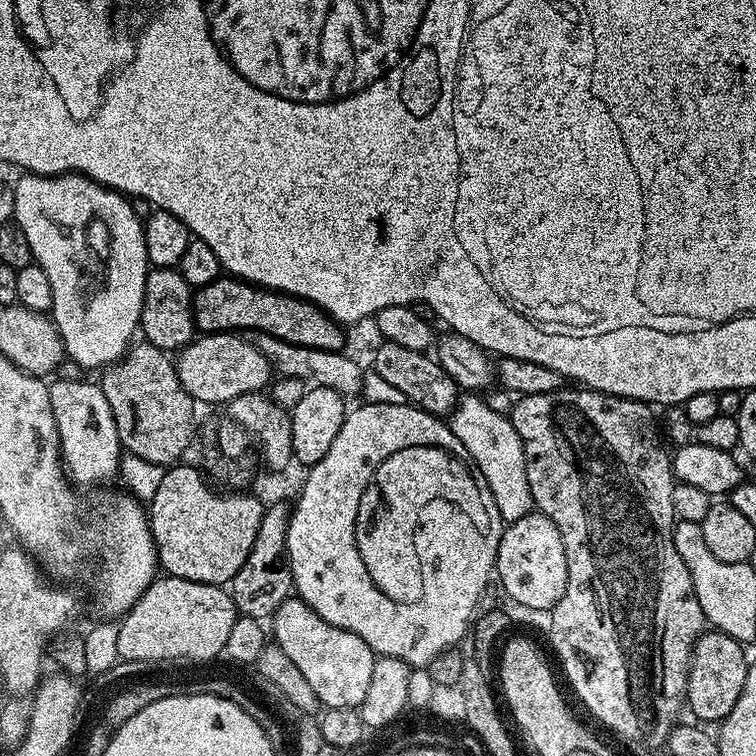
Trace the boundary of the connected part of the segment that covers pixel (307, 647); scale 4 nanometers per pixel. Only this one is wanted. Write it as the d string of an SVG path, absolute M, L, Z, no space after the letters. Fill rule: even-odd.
M289 598L270 618L270 636L275 644L282 646L282 654L302 670L324 708L359 708L362 698L366 698L366 690L370 690L370 673L374 671L377 655L358 634L330 626L330 622L318 618L304 600Z

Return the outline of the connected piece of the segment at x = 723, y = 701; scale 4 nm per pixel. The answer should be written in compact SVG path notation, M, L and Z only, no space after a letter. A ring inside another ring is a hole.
M705 630L696 639L692 647L692 661L688 667L687 711L692 711L697 721L713 720L719 722L734 710L734 702L738 702L738 694L742 694L742 686L746 682L746 674L750 663L744 657L745 645L734 638L715 630Z

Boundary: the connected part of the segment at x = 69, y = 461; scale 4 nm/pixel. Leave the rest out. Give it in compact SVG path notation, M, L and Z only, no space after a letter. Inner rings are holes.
M56 380L48 384L50 394L50 410L54 410L54 422L58 426L60 439L60 458L64 462L64 471L71 483L104 484L107 480L115 481L120 471L122 449L118 438L118 426L114 426L114 410L110 410L110 402L106 402L106 394L102 394L99 383L88 380Z

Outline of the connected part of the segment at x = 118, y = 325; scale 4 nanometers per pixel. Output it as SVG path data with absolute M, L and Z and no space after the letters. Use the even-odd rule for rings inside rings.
M64 172L61 176L24 174L21 177L21 180L14 184L12 188L12 193L14 194L14 210L12 211L14 223L22 230L22 234L26 234L26 242L30 242L33 261L38 266L42 266L42 270L46 270L46 278L50 278L50 291L54 294L54 306L50 317L61 334L67 359L69 361L72 359L74 363L81 364L84 368L103 370L108 365L124 359L125 352L128 351L133 343L134 337L132 335L137 335L140 326L142 302L146 294L146 278L150 271L148 255L146 254L144 221L139 220L137 215L134 214L131 209L131 199L125 196L124 193L115 192L113 188L94 182L89 176L81 176L79 172Z

